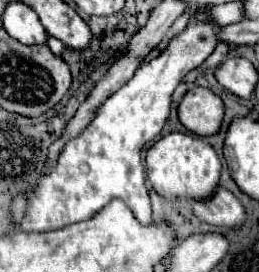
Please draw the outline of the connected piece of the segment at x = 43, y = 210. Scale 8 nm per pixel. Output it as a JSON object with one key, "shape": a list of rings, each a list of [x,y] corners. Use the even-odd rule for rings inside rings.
{"shape":[[[212,21],[188,23],[180,35],[170,39],[160,57],[140,65],[128,83],[98,105],[90,125],[64,145],[56,163],[46,169],[34,187],[20,225],[22,231],[44,233],[86,221],[112,199],[122,199],[128,207],[134,207],[134,217],[142,225],[150,223],[150,197],[144,187],[142,149],[164,129],[170,117],[174,89],[186,73],[202,65],[218,45],[216,31],[218,25]]]}

